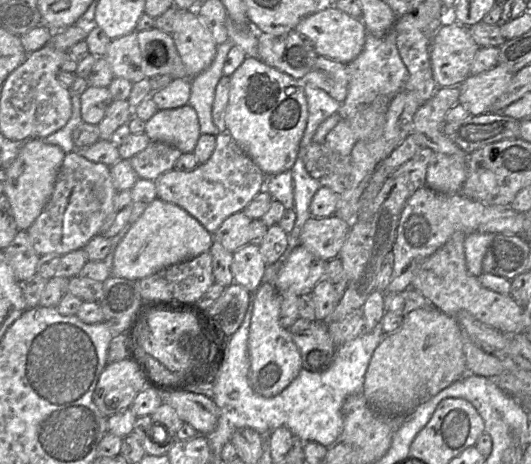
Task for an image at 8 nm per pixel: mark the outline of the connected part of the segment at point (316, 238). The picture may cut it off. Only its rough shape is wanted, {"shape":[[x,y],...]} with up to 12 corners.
{"shape":[[310,216],[300,244],[322,260],[338,257],[350,223]]}

